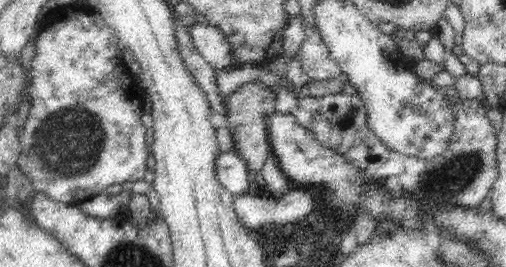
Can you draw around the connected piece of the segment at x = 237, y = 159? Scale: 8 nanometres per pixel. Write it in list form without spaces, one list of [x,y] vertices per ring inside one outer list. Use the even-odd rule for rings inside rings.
[[[234,151],[220,152],[216,160],[216,177],[223,188],[234,195],[247,195],[249,171],[245,160]]]

